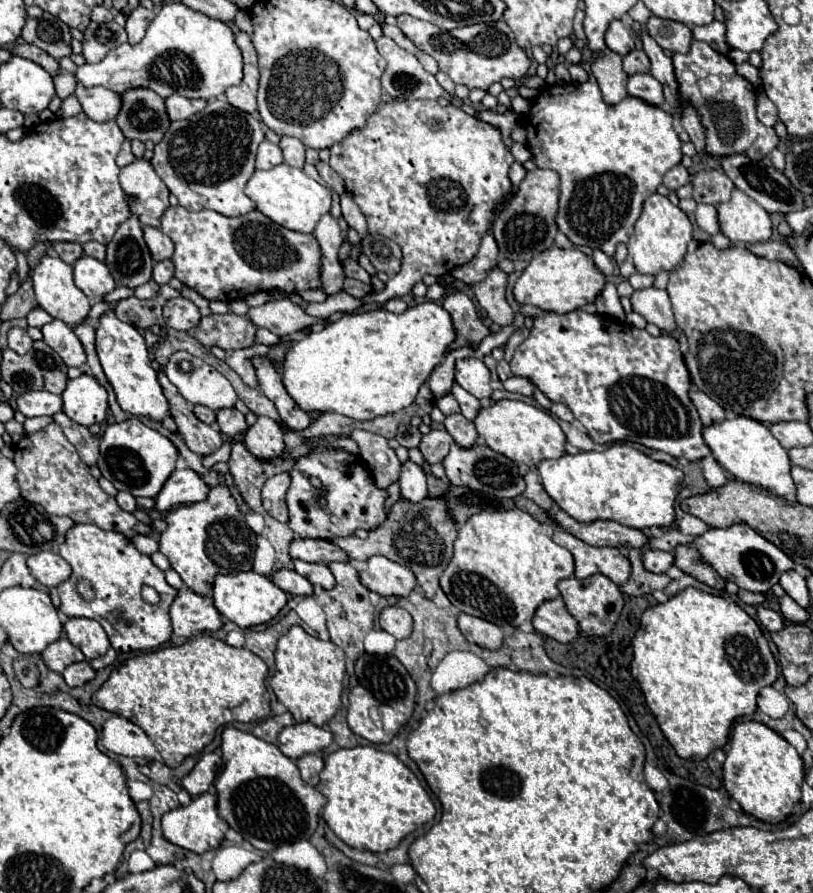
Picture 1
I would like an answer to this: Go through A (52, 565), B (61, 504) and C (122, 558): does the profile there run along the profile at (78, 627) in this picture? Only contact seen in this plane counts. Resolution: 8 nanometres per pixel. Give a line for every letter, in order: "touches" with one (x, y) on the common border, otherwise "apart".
A: apart
B: apart
C: touches (94, 620)

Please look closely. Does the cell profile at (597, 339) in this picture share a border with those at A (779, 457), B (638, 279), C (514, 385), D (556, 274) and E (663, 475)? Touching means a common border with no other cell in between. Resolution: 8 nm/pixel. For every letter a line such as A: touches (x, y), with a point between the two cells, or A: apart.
A: touches (706, 442)
B: apart
C: touches (525, 378)
D: touches (559, 312)
E: touches (622, 440)

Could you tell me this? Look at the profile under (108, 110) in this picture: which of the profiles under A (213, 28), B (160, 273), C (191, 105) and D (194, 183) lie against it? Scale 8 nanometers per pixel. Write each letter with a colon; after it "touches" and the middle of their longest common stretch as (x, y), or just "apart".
A: touches (100, 86)
B: apart
C: apart
D: apart

